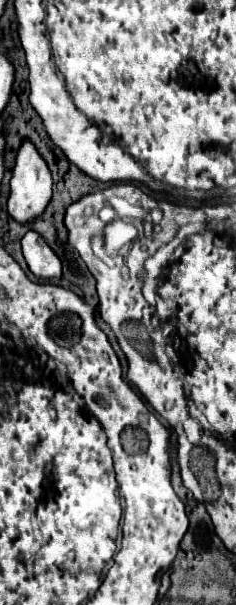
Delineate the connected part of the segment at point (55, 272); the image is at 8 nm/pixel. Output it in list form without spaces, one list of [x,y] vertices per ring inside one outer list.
[[[28,231],[22,237],[22,253],[24,253],[24,259],[26,259],[28,267],[30,267],[30,271],[36,277],[60,279],[62,263],[58,259],[58,255],[48,247],[46,239],[40,233]]]

